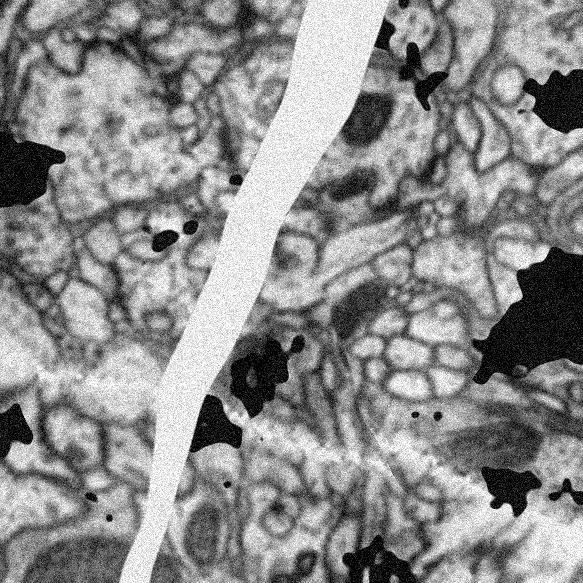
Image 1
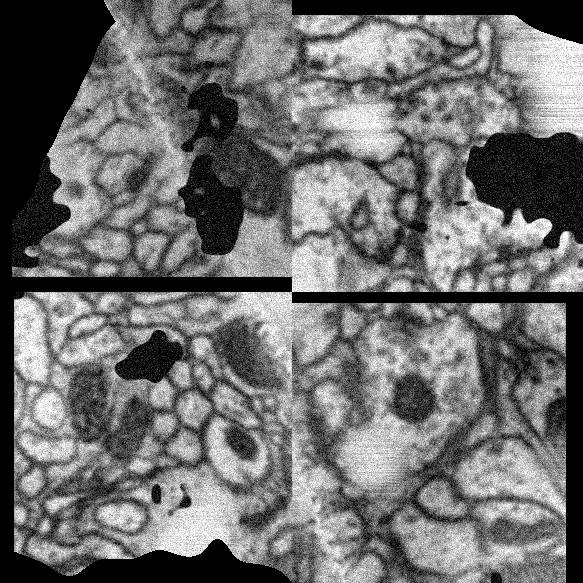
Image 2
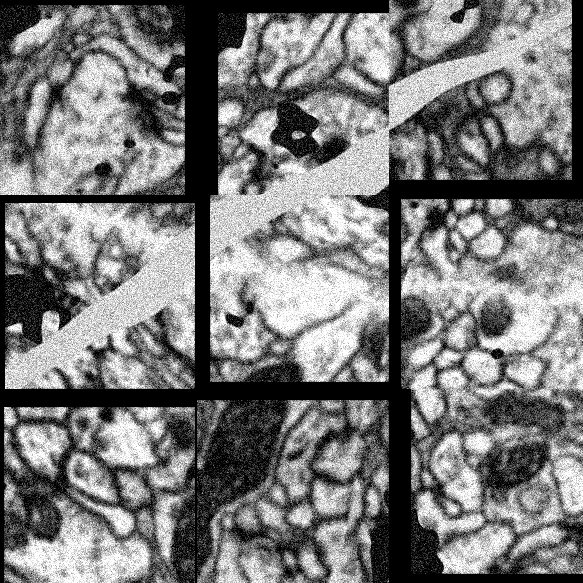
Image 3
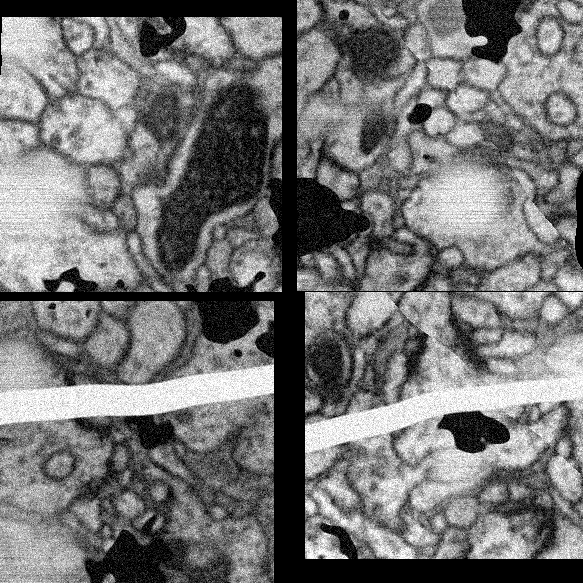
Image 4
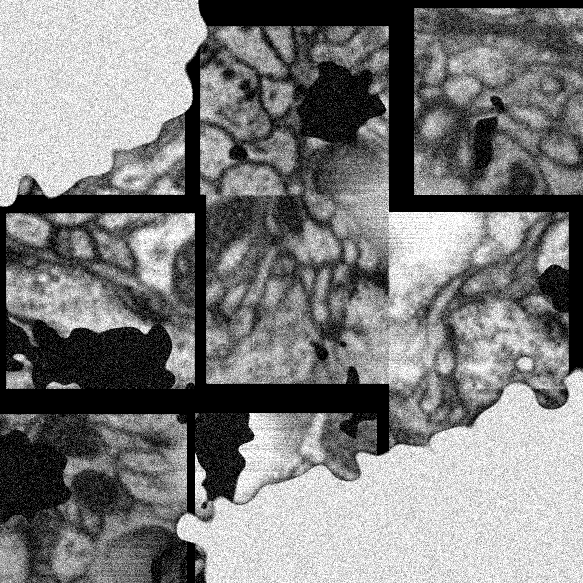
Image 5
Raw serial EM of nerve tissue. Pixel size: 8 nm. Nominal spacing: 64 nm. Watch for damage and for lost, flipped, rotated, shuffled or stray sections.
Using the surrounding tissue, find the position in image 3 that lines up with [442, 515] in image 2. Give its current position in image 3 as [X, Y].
[395, 47]

